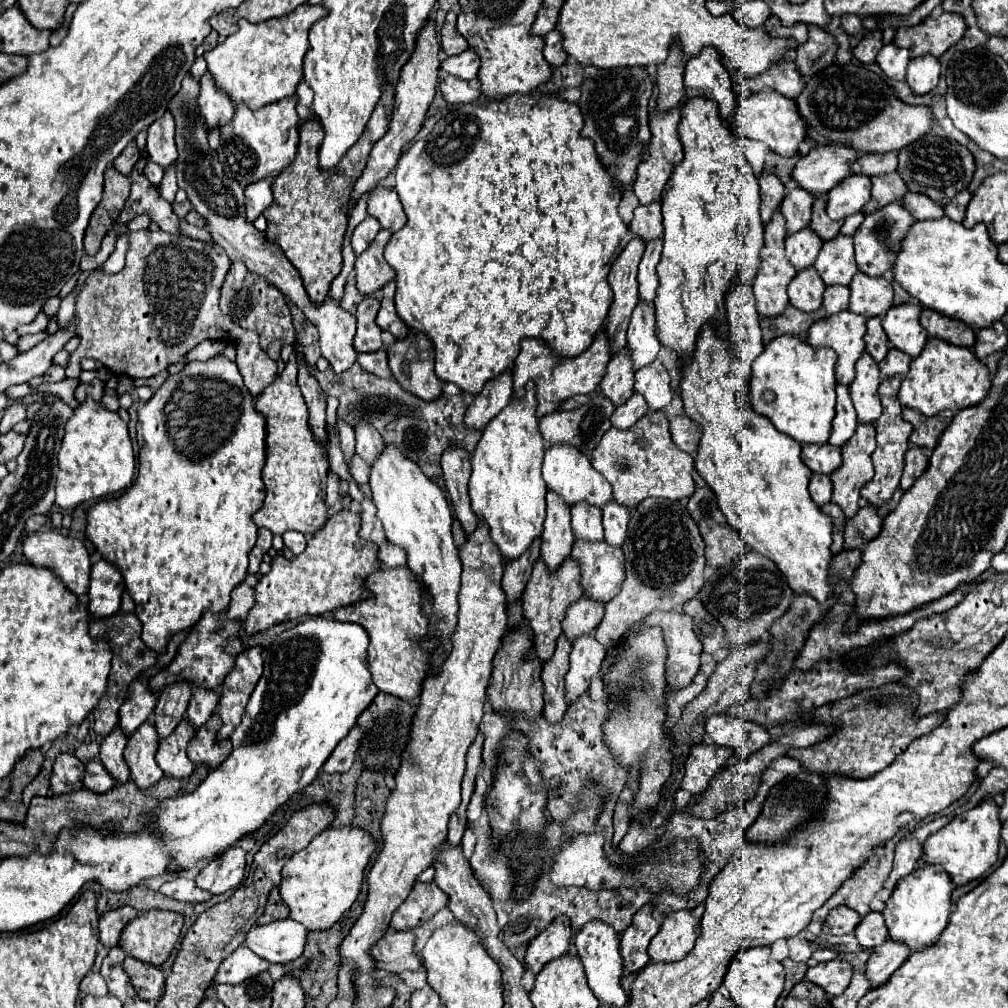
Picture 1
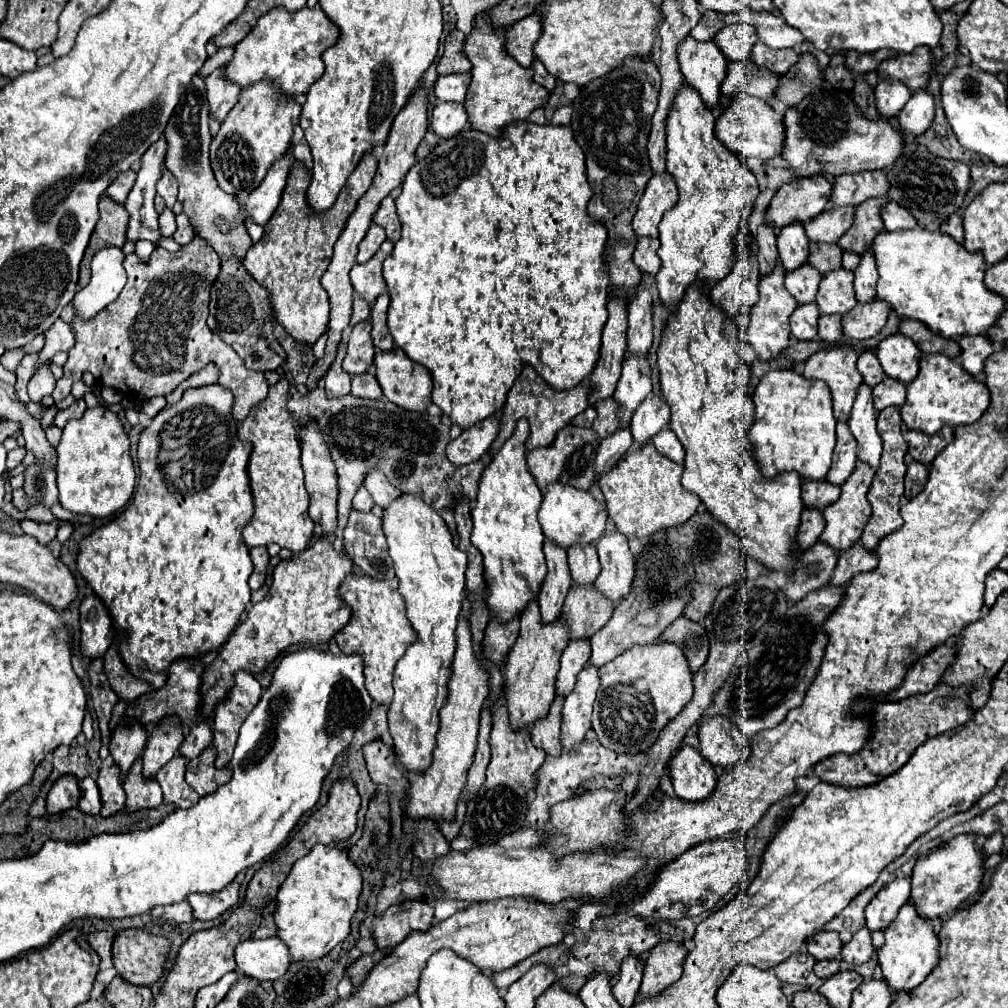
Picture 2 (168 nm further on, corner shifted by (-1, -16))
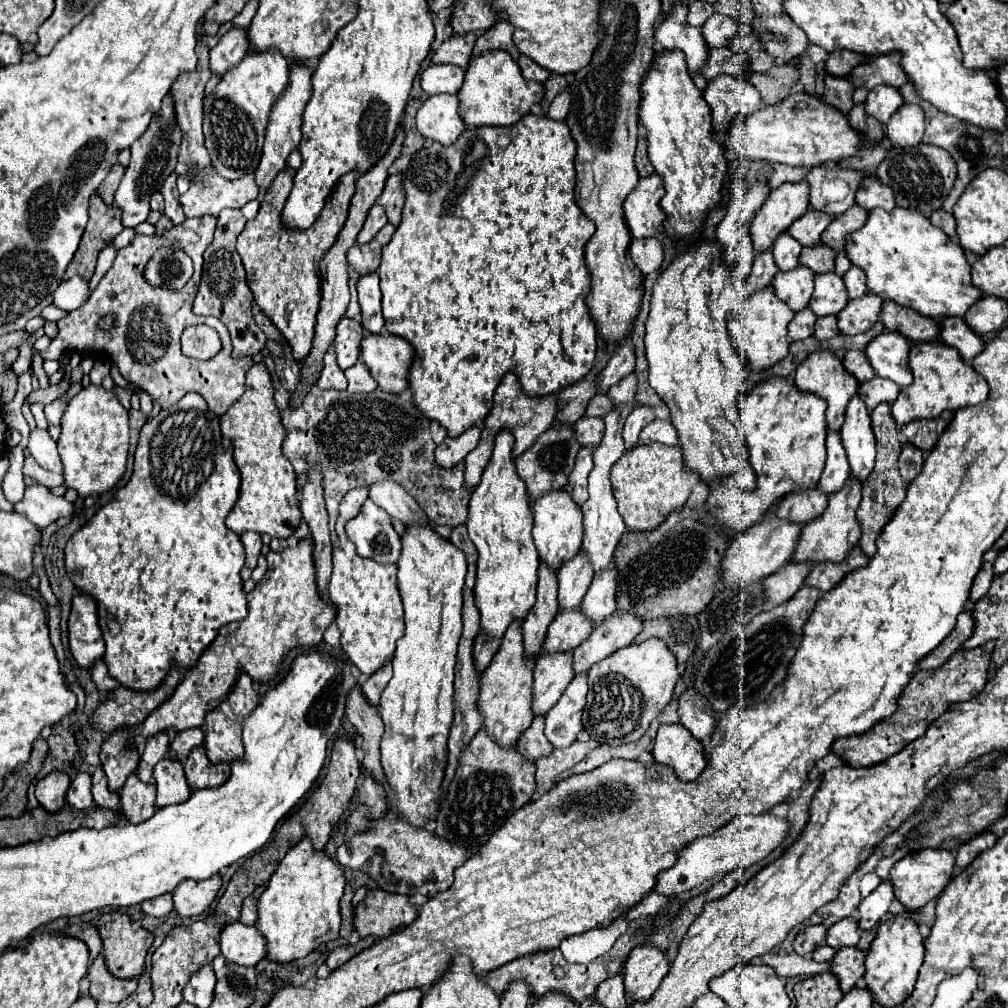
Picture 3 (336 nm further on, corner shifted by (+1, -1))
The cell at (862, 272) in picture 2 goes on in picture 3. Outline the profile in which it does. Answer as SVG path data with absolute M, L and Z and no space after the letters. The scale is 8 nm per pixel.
M851 265L851 269L843 275L843 281L847 285L847 293L849 293L851 299L863 297L867 293L865 273L863 273L863 269L857 269L857 265Z

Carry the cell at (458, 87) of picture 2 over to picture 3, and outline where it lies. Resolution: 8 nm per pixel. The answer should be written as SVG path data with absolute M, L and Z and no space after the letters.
M429 65L421 75L421 87L427 95L457 93L463 85L465 71L457 65Z

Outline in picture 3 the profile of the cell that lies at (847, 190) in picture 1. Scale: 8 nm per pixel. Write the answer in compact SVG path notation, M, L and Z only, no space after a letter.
M807 209L803 217L793 221L793 225L787 229L789 235L793 235L801 245L817 245L821 241L821 233L835 217L829 217L829 213L821 213L817 209Z

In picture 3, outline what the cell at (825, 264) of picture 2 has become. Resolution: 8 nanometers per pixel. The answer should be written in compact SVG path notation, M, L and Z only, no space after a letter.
M817 243L813 247L803 247L799 255L799 263L813 269L813 273L827 273L835 269L835 251L827 249L827 245Z

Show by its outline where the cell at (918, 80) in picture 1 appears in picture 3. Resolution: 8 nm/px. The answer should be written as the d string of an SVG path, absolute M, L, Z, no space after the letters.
M903 103L885 125L885 135L895 147L911 147L921 141L925 133L925 113L919 105Z

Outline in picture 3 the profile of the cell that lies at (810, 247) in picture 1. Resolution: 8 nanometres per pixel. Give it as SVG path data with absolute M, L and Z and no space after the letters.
M797 265L797 269L791 269L789 273L779 271L773 279L773 289L777 297L783 299L793 311L801 311L809 305L813 293L813 277L815 273L811 269Z

